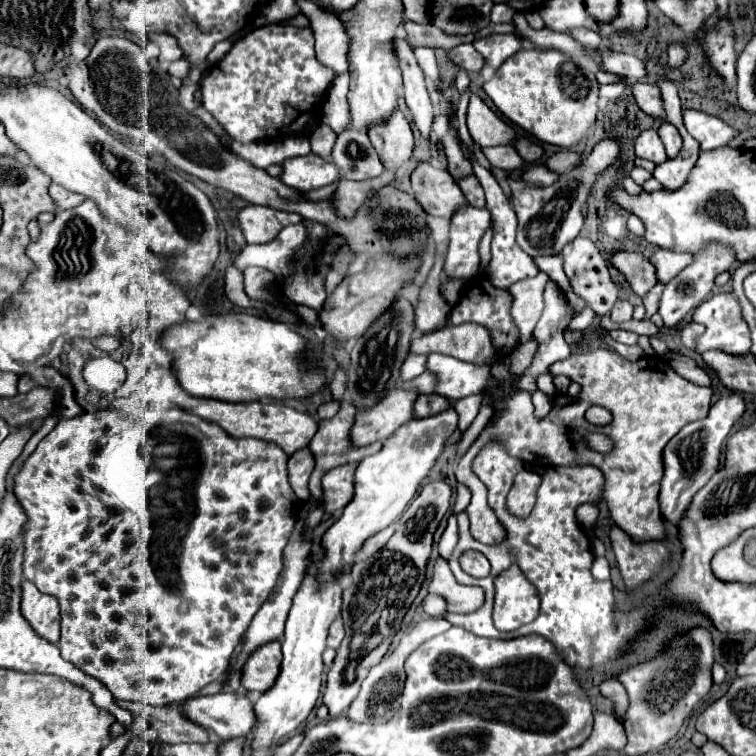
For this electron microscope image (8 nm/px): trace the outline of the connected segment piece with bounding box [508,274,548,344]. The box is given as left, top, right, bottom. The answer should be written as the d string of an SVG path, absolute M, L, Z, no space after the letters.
M542 274L528 278L528 280L520 280L516 284L512 284L508 288L510 296L512 296L512 320L514 326L520 330L520 342L528 342L532 340L532 332L536 328L536 322L540 320L542 308L544 308L544 286L546 286L546 278Z

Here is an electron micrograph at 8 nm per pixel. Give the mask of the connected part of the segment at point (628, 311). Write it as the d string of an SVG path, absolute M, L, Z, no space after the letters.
M618 300L616 306L612 308L610 316L612 316L614 322L626 322L626 320L632 318L632 312L634 312L634 306L632 306L630 302L626 302L626 300Z

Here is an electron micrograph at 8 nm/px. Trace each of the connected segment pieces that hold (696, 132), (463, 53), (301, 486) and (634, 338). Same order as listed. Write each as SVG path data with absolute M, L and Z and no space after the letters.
M684 110L686 130L700 142L702 150L714 150L730 144L738 132L716 116L708 116L698 110Z
M460 44L460 46L452 48L448 52L448 58L456 66L464 68L466 72L480 72L484 68L484 58L480 58L480 54L476 54L472 44Z
M304 448L304 450L298 450L296 454L290 456L290 462L288 462L288 478L290 478L290 484L296 492L296 496L306 502L310 498L310 490L308 490L308 478L314 470L314 454Z
M612 330L610 336L612 336L616 342L622 342L622 344L638 344L638 334L628 332L628 330Z

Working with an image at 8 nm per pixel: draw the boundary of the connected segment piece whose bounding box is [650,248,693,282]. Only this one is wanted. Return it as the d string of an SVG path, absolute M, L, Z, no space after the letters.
M656 248L650 258L656 262L658 282L670 282L672 278L676 278L676 274L680 274L680 270L684 270L693 261L692 254L672 254L660 248Z

